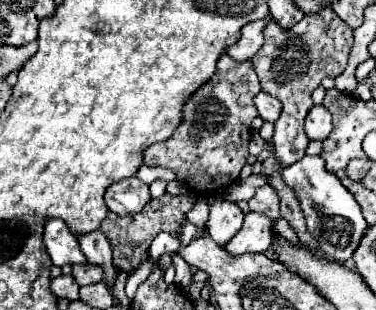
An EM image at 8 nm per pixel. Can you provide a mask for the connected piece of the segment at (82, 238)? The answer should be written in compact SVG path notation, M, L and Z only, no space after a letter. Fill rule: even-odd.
M97 229L93 233L87 235L79 235L79 245L83 255L87 257L89 263L95 263L103 269L103 281L109 289L109 293L113 291L115 279L117 279L117 267L113 265L113 255L111 255L111 245L107 243L107 237Z

